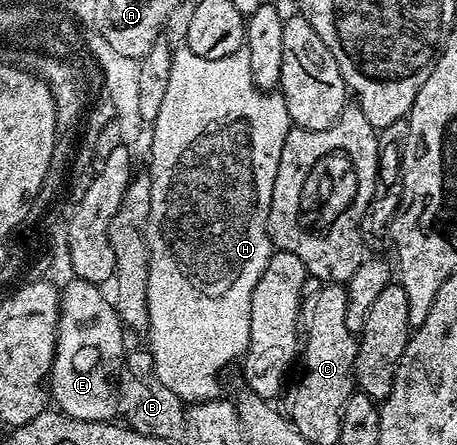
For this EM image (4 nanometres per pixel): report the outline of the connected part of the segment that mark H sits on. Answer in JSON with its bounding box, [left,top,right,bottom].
[146,46,292,404]

